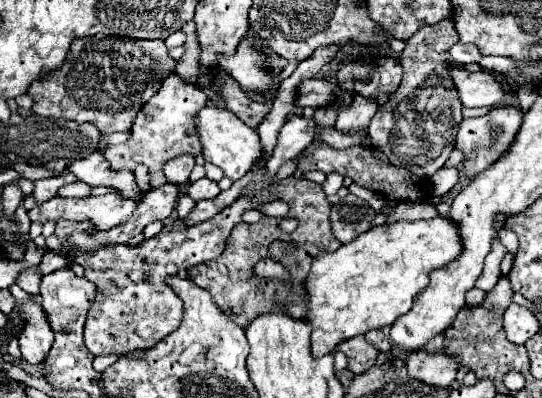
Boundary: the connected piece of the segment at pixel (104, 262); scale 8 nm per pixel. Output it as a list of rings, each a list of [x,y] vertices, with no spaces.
[[[292,116],[282,132],[278,134],[278,144],[274,148],[274,156],[264,166],[264,186],[254,196],[242,196],[232,206],[224,208],[210,220],[204,220],[194,226],[186,226],[182,218],[166,224],[160,234],[144,240],[138,246],[130,244],[104,244],[96,250],[82,250],[70,244],[68,256],[72,262],[84,268],[84,276],[98,286],[98,302],[88,312],[86,328],[84,328],[84,344],[94,354],[126,354],[136,348],[152,348],[158,340],[174,332],[182,322],[182,300],[176,292],[166,284],[166,278],[178,274],[180,270],[188,270],[190,266],[202,264],[206,260],[218,258],[226,248],[230,232],[236,224],[242,222],[242,214],[246,210],[256,210],[268,202],[278,200],[272,188],[278,184],[278,170],[284,162],[294,160],[302,154],[302,148],[312,142],[314,136],[314,120],[306,120],[304,116]]]

